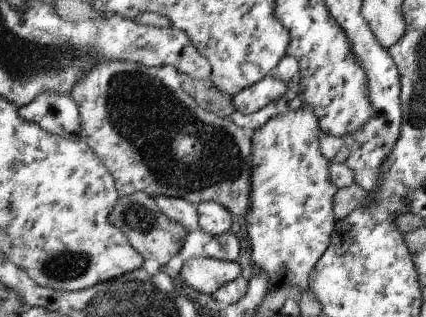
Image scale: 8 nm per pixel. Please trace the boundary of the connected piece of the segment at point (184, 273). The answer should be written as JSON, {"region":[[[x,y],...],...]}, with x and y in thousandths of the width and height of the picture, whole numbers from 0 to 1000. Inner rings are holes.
{"region":[[[458,811],[432,826],[420,880],[481,943],[528,899],[547,893],[561,868],[566,852],[552,823]]]}

